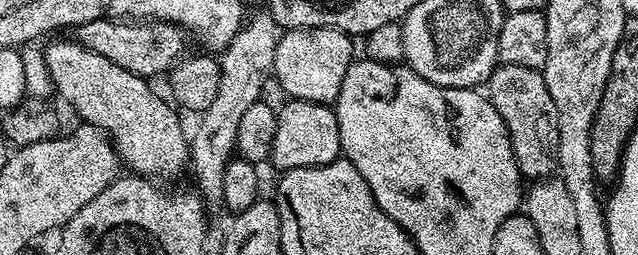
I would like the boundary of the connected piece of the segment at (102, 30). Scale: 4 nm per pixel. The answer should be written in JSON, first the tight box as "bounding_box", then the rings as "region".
{"bounding_box":[76,20,188,78],"region":[[[97,20],[84,22],[76,29],[77,44],[92,54],[100,54],[100,58],[108,58],[108,62],[116,62],[116,66],[124,66],[124,70],[132,74],[147,78],[155,78],[161,72],[169,73],[187,55],[186,40],[188,41],[187,33],[174,24],[165,24],[163,20]]]}

